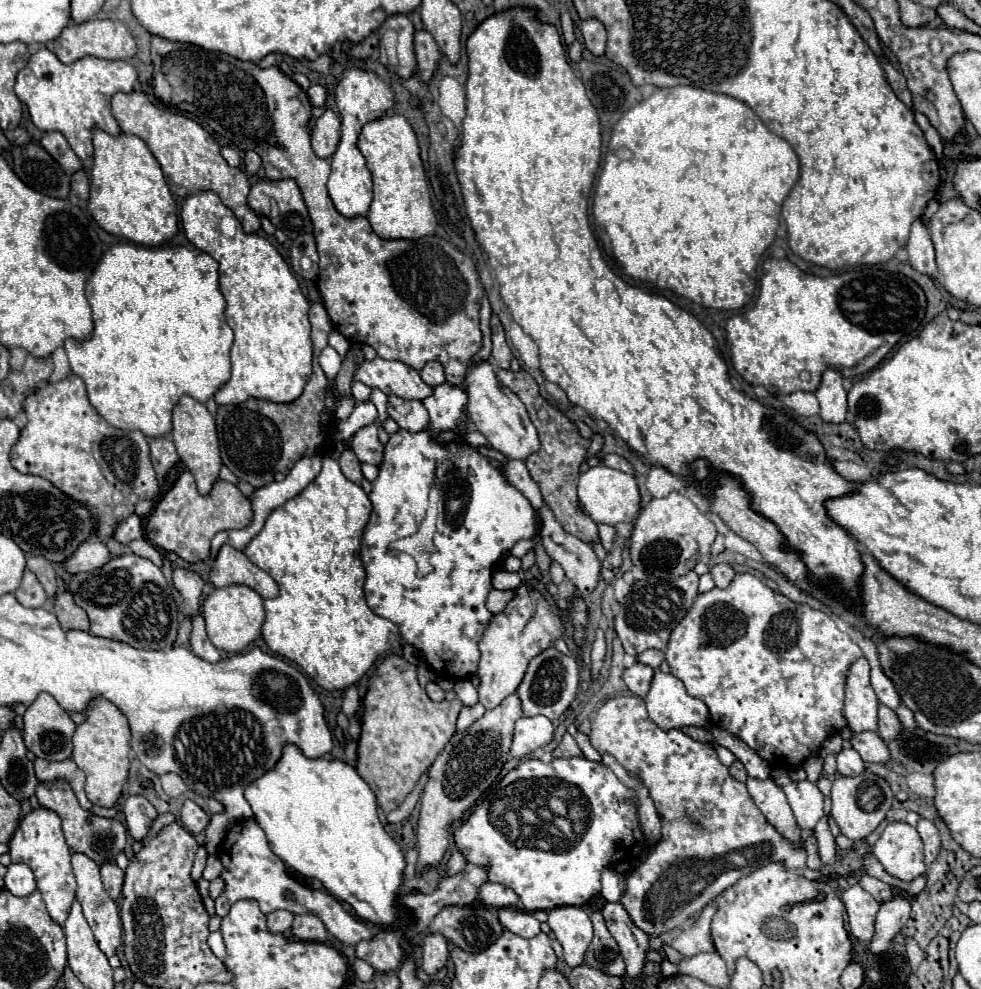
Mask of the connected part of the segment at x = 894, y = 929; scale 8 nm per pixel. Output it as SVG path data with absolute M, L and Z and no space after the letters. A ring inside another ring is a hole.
M893 896L889 902L881 904L877 922L875 922L875 938L869 944L869 950L879 954L885 952L895 934L901 932L911 914L911 902L905 896Z

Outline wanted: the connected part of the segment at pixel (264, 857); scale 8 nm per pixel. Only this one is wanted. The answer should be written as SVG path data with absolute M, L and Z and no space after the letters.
M255 820L237 822L229 830L219 858L223 862L221 878L225 880L225 890L215 900L219 916L227 916L229 908L237 900L255 900L255 902L259 902L263 914L271 914L275 910L289 910L293 914L315 914L317 918L323 920L325 928L341 944L355 946L361 940L371 940L373 938L371 926L367 926L363 920L359 920L359 918L351 916L349 912L345 912L345 908L341 906L339 900L335 900L327 892L311 890L311 888L299 884L293 876L289 876L287 866L271 852L269 842L265 838L265 832L257 826Z

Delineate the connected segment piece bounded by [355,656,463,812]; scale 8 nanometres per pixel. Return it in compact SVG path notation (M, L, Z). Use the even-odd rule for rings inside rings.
M387 656L377 664L369 690L363 698L363 722L359 738L357 774L377 796L379 808L395 810L413 790L419 776L431 766L437 754L455 734L455 722L463 708L461 700L431 702L417 682L417 666L403 656Z

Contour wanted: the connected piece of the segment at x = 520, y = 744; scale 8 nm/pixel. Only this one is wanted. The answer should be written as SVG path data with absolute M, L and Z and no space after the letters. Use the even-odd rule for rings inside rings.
M533 716L533 718L517 720L511 756L523 758L525 754L531 754L533 750L549 744L553 740L553 734L555 734L553 722L545 716Z

